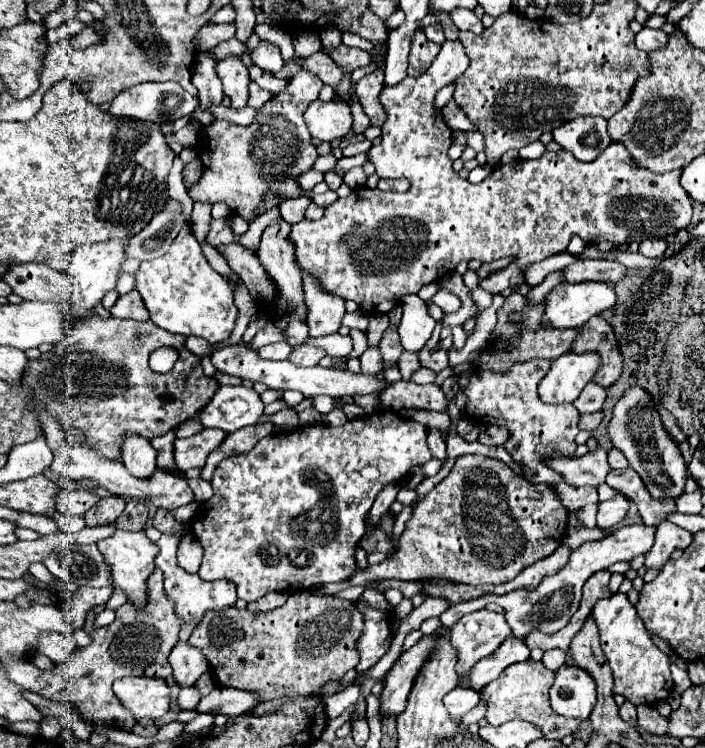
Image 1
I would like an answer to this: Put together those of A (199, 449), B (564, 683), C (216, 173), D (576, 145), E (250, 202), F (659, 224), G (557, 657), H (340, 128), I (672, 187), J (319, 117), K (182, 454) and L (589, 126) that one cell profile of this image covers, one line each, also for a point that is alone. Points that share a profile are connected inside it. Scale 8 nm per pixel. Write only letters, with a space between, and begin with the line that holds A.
A K
B
C E
D L
F I
G
H J

